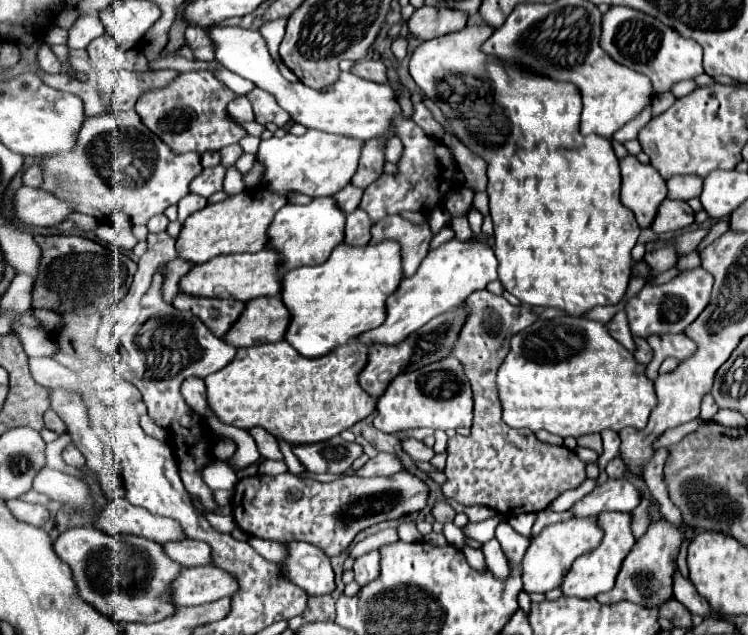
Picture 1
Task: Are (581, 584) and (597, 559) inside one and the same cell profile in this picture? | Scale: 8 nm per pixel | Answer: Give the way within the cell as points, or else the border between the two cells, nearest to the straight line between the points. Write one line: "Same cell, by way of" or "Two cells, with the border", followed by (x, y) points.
Same cell, by way of (584, 575)

